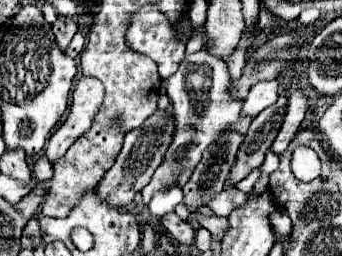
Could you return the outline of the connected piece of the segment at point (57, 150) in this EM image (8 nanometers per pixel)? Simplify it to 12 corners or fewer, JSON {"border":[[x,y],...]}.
{"border":[[80,78],[64,124],[44,156],[56,162],[90,128],[104,96],[96,78]]}

